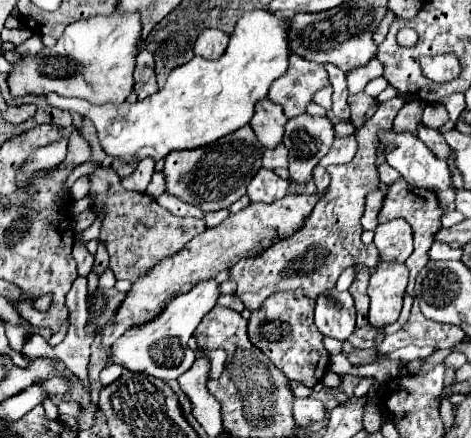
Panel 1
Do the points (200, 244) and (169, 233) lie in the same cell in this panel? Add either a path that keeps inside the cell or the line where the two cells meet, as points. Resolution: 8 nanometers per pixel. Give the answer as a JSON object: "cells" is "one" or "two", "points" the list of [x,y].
{"cells":"two","points":[[152,269],[163,259],[176,255],[181,249],[185,248],[185,245],[195,235],[199,235],[199,233],[202,233],[207,228]]}

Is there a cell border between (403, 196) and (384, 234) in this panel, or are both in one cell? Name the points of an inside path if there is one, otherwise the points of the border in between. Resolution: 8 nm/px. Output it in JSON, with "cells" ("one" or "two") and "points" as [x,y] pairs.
{"cells":"two","points":[[380,224],[396,218],[406,219],[411,224],[414,251],[405,264]]}

